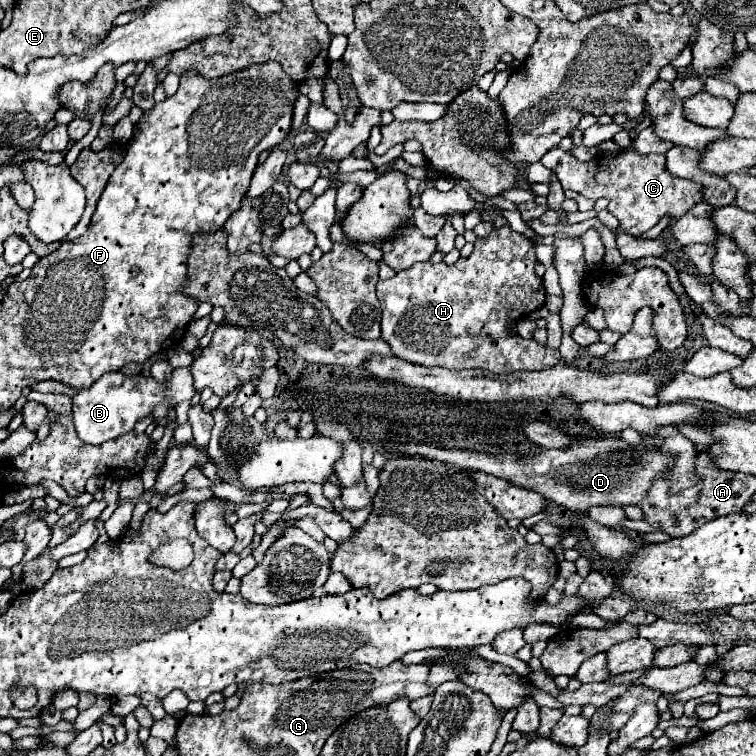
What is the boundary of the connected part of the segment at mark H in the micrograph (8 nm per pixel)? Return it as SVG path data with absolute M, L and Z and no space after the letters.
M509 226L493 230L485 238L475 240L475 250L469 258L459 258L455 264L417 262L413 268L397 272L391 280L377 282L377 296L381 302L381 336L393 348L393 354L419 364L441 366L447 370L479 368L493 374L519 372L519 370L545 370L561 362L559 350L511 336L507 326L519 318L529 316L545 304L543 280L535 274L535 246L523 234L513 232Z

